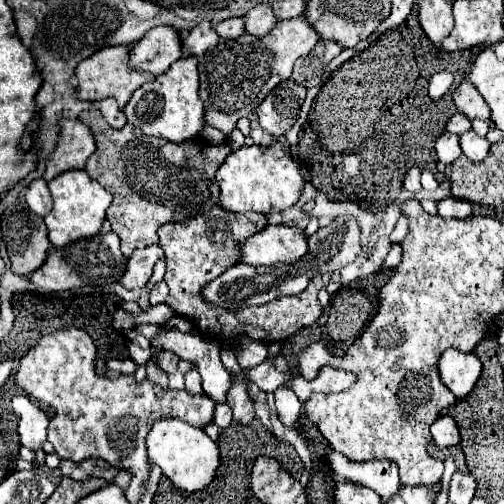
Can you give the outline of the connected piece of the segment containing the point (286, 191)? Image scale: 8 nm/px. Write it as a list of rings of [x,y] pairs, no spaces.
[[[276,141],[270,145],[272,151],[266,151],[266,147],[252,145],[252,147],[240,147],[238,151],[232,151],[226,161],[216,171],[216,181],[220,185],[220,205],[226,211],[232,213],[280,213],[290,209],[302,191],[304,175],[300,173],[302,163],[294,157],[286,155],[282,151],[282,145]]]

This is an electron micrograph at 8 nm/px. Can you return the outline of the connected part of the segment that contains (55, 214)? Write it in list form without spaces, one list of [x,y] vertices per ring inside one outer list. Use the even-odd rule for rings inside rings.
[[[72,169],[68,173],[62,173],[60,177],[54,177],[48,183],[48,187],[54,199],[54,207],[44,217],[44,223],[48,227],[48,237],[52,245],[60,247],[76,239],[92,237],[100,231],[102,221],[106,217],[106,209],[110,207],[112,195],[98,181],[94,181],[84,169]]]

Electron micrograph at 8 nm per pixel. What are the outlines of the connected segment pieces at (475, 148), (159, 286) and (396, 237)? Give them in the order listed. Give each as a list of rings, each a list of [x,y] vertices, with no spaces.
[[[466,131],[464,135],[460,135],[460,147],[468,159],[480,161],[488,155],[490,143],[484,137],[478,137],[474,131]]]
[[[164,281],[156,283],[152,289],[150,289],[150,303],[152,305],[158,305],[158,303],[164,303],[166,301],[166,295],[168,295],[168,285]]]
[[[400,215],[400,219],[398,219],[398,223],[396,223],[396,227],[394,227],[394,231],[392,231],[392,235],[390,235],[390,241],[392,243],[402,243],[402,239],[406,237],[406,231],[408,229],[408,219],[404,217],[404,215]]]

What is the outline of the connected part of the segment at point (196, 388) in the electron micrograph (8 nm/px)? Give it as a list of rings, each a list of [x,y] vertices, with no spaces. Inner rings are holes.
[[[196,369],[190,371],[190,373],[186,373],[184,379],[186,379],[186,391],[188,393],[194,393],[194,395],[202,395],[204,393],[202,385],[200,385],[200,375],[198,375]]]

